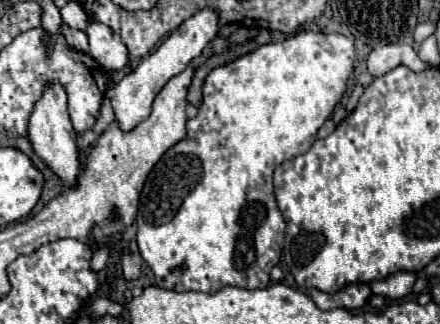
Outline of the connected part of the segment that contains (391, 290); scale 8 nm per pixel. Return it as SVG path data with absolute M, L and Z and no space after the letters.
M398 271L398 275L390 275L386 279L368 283L368 287L370 287L370 291L374 295L382 295L386 299L402 299L402 297L406 297L412 291L414 281L416 281L414 273Z

